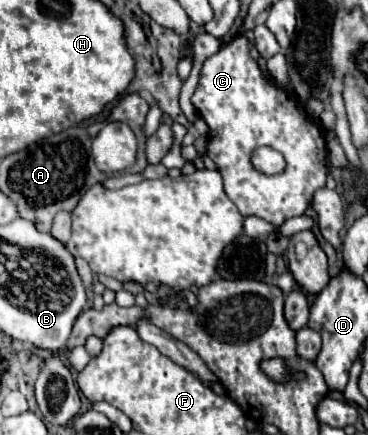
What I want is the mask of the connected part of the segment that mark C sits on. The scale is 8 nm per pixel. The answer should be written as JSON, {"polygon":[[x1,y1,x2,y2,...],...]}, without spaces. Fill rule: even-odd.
{"polygon":[[236,35,230,43,224,43,216,55,204,61,198,87,192,95,192,105,196,107,198,115,208,123,208,157,218,165,224,179,226,195,236,203,238,211,244,217,256,215,272,225,282,225,286,219,302,215,310,205,312,193,326,185,326,173,330,165,320,127,308,117,302,117,296,99,292,99,284,89,280,89,270,77,266,77,258,69,256,61,252,61,248,55,248,39,244,35],[260,145,268,145,286,157,288,165,284,173,268,177,252,167,250,155]]}

